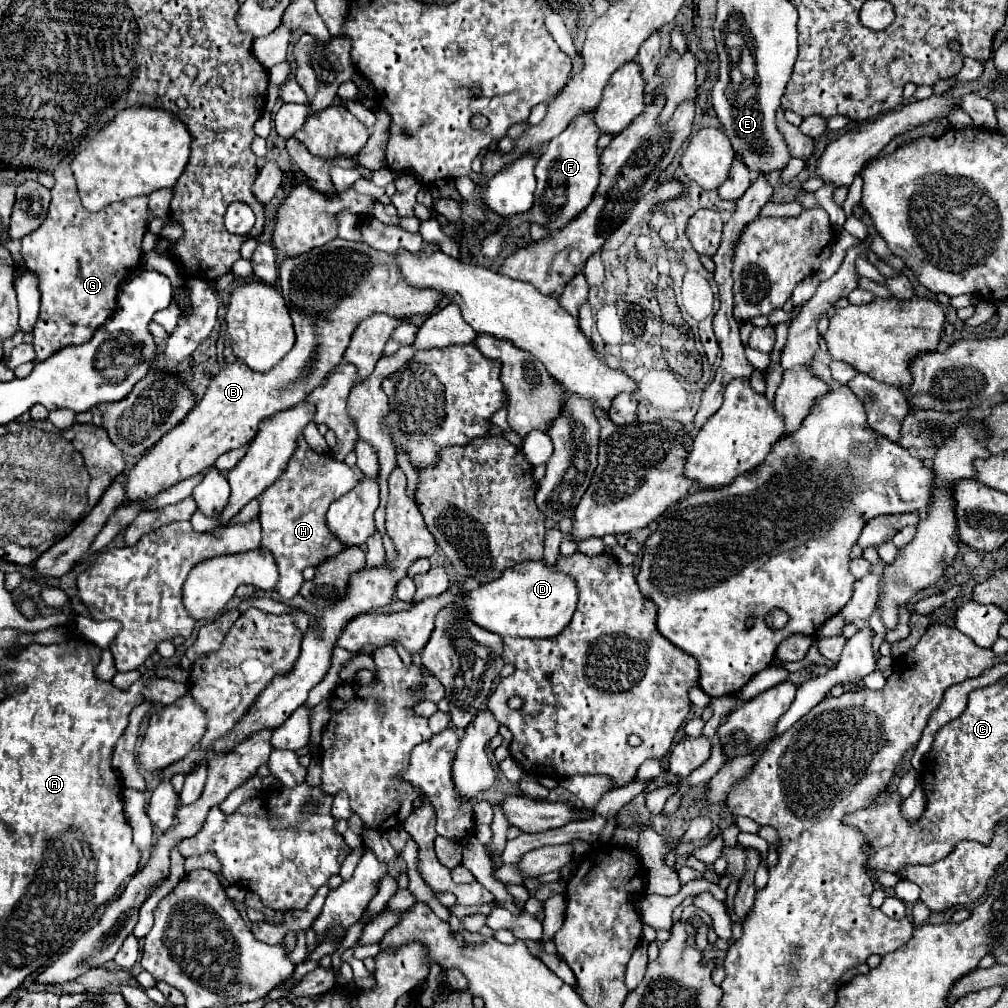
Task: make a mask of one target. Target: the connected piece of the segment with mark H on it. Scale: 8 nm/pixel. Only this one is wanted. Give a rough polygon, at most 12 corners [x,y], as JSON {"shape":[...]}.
{"shape":[[299,436],[261,496],[261,546],[283,600],[305,566],[343,550],[327,532],[331,502],[363,472]]}

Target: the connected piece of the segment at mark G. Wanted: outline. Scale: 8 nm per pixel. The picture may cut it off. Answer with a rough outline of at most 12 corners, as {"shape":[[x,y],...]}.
{"shape":[[53,172],[45,222],[21,238],[37,276],[37,360],[79,346],[141,264],[147,196],[81,206]]}

